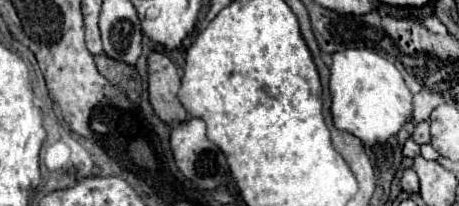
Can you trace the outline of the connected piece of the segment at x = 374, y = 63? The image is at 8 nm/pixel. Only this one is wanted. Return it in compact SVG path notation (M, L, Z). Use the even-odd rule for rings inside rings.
M348 48L332 56L330 66L332 118L338 130L346 130L364 144L386 142L412 118L412 94L398 68L366 48Z

